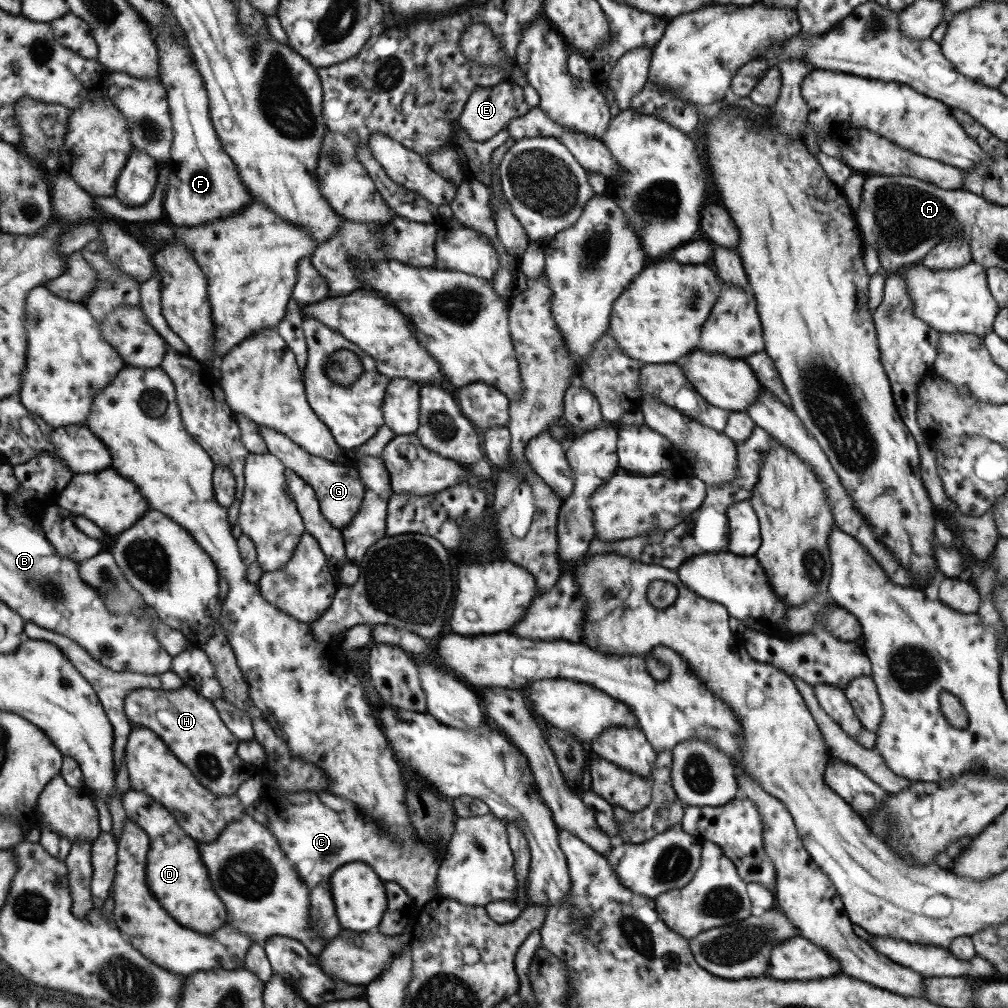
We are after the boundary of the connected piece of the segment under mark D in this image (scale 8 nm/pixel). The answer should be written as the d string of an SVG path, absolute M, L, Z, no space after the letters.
M129 788L120 801L128 819L148 836L149 850L144 870L151 894L159 898L163 910L167 910L167 914L171 914L171 918L175 918L183 928L199 934L215 932L226 921L225 907L211 888L206 868L199 857L197 842L179 828L168 810L147 794Z

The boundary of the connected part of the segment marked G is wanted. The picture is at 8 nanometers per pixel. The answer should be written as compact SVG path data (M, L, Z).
M257 425L259 434L263 438L268 453L277 457L281 464L292 470L303 482L314 490L321 514L325 520L336 529L342 529L349 524L349 521L355 516L364 494L364 486L361 482L358 470L354 463L331 462L324 458L319 458L305 452L299 445L295 445L287 436L267 429L265 426Z

